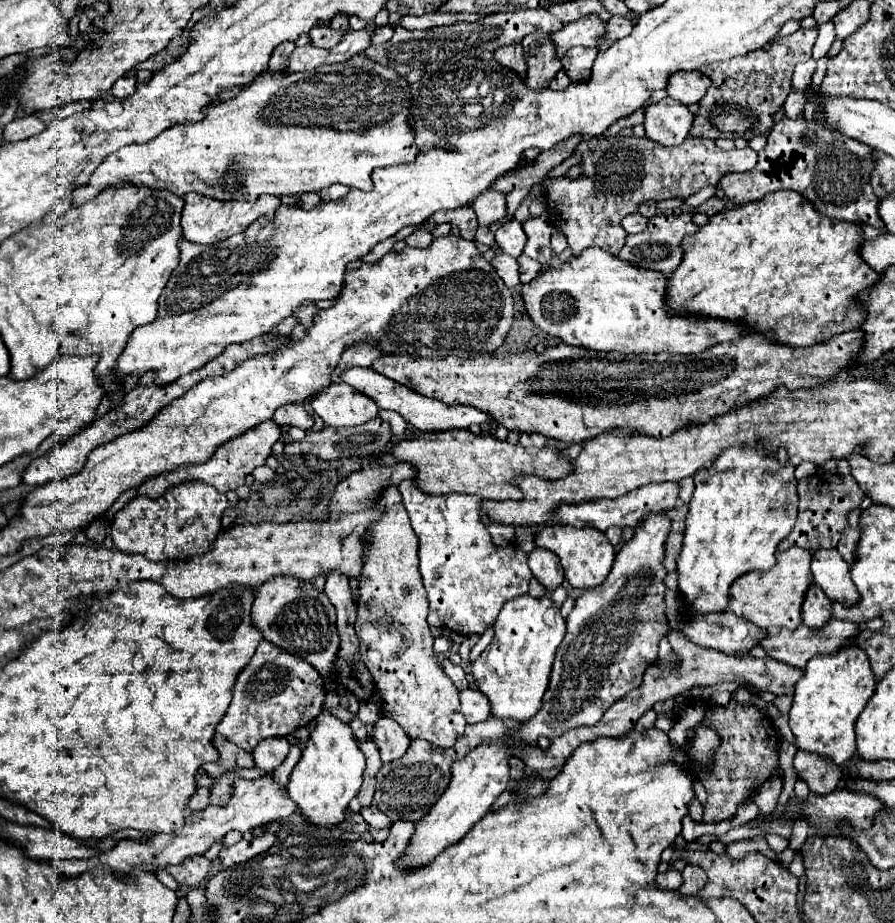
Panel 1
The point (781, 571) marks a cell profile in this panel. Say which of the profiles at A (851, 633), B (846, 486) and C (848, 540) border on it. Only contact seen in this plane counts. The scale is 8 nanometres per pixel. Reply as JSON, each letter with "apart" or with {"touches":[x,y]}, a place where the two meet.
{"A":{"touches":[789,628]},"B":{"touches":[795,546]},"C":"apart"}

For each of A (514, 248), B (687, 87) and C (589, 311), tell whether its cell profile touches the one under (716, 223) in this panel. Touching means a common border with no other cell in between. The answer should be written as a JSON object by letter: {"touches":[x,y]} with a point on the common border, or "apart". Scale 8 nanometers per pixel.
{"A":"apart","B":"apart","C":{"touches":[696,314]}}

